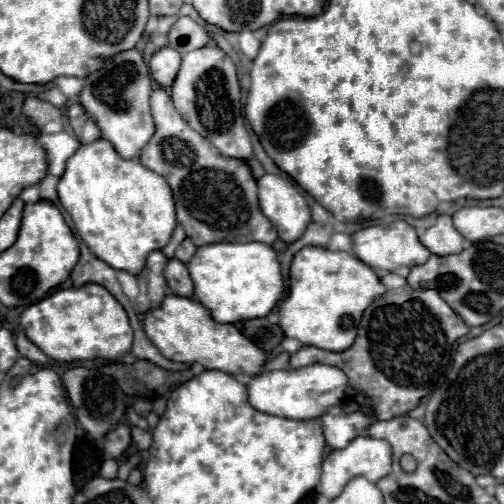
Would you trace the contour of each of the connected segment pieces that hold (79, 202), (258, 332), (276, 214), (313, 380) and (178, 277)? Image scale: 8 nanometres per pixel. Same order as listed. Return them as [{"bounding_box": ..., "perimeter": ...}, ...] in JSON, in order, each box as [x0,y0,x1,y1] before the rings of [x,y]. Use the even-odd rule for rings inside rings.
[{"bounding_box":[57,138,177,274],"perimeter":[[[103,138],[77,148],[67,160],[57,192],[61,206],[71,214],[77,234],[91,252],[111,268],[129,274],[141,272],[149,252],[165,248],[177,224],[173,194],[165,178],[137,160],[117,156],[115,148]]]},{"bounding_box":[237,318,283,354],"perimeter":[[[255,318],[255,320],[245,320],[239,322],[237,328],[253,342],[257,344],[261,350],[265,350],[267,354],[273,352],[281,340],[283,340],[283,332],[277,324],[269,322],[267,318]]]},{"bounding_box":[257,174,311,242],"perimeter":[[[265,174],[257,180],[261,212],[273,222],[283,242],[295,242],[305,232],[311,212],[291,178]]]},{"bounding_box":[247,364,347,420],"perimeter":[[[309,364],[297,370],[271,370],[269,374],[263,372],[251,376],[247,384],[247,398],[249,404],[259,412],[293,420],[309,420],[319,418],[321,412],[325,412],[325,408],[339,404],[343,400],[345,386],[347,376],[339,368],[327,364]]]},{"bounding_box":[165,258,193,298],"perimeter":[[[171,258],[167,260],[167,266],[165,266],[165,280],[167,280],[167,286],[173,294],[177,296],[185,296],[185,298],[191,298],[193,296],[193,282],[189,278],[189,272],[185,268],[183,262],[179,262],[177,258]]]}]

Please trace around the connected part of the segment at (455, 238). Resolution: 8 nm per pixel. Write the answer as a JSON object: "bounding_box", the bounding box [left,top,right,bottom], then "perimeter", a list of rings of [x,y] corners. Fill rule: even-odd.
{"bounding_box":[419,214,463,256],"perimeter":[[[445,214],[437,216],[437,222],[431,228],[427,228],[419,236],[419,240],[431,254],[437,254],[437,256],[463,250],[463,236],[453,228],[451,216],[445,216]]]}

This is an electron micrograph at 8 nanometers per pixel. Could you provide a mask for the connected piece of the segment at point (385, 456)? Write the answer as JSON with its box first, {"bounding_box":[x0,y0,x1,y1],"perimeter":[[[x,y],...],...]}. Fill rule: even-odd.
{"bounding_box":[317,436,391,500],"perimeter":[[[357,436],[349,442],[347,448],[341,448],[341,450],[331,450],[327,454],[327,458],[323,460],[323,468],[321,468],[321,480],[319,480],[319,486],[317,490],[333,500],[337,498],[345,484],[357,476],[365,476],[369,482],[377,482],[379,478],[387,476],[391,472],[391,448],[385,440],[375,440],[375,438],[369,438],[369,436]]]}

